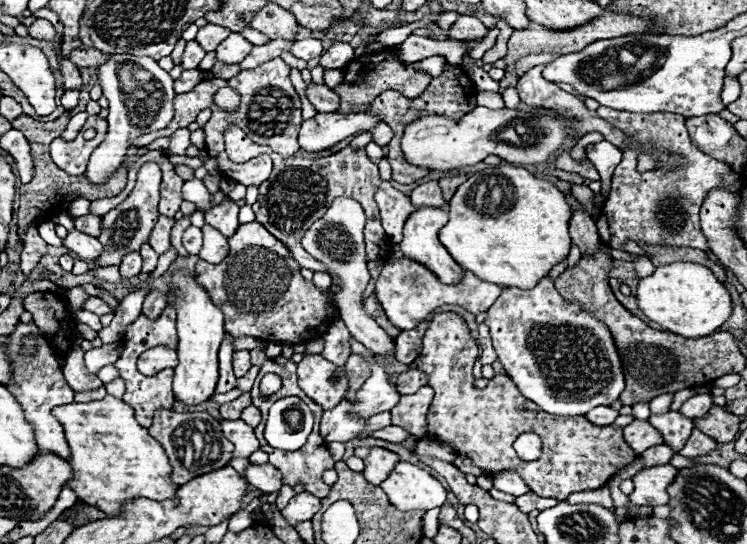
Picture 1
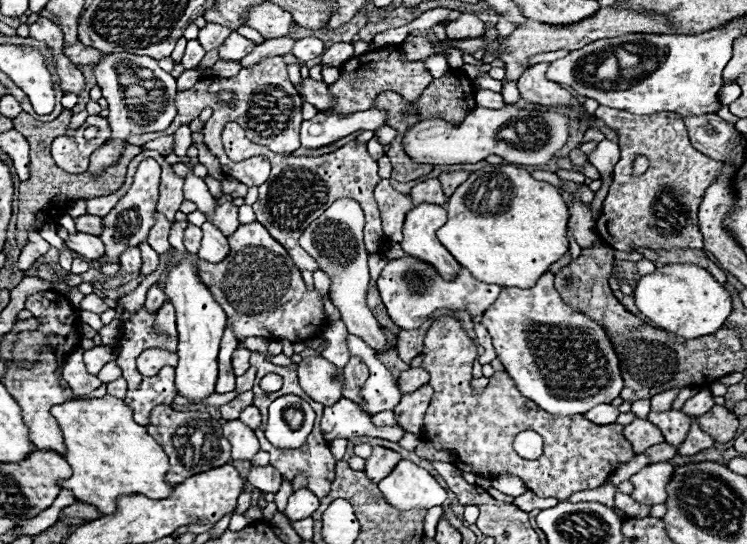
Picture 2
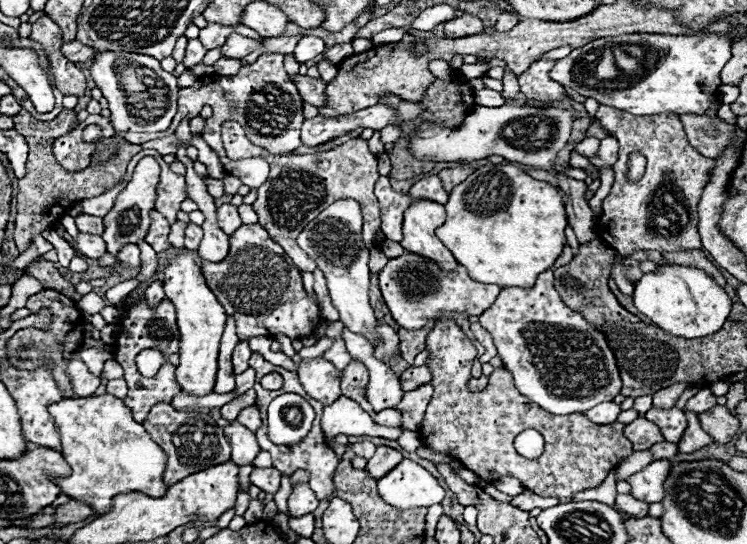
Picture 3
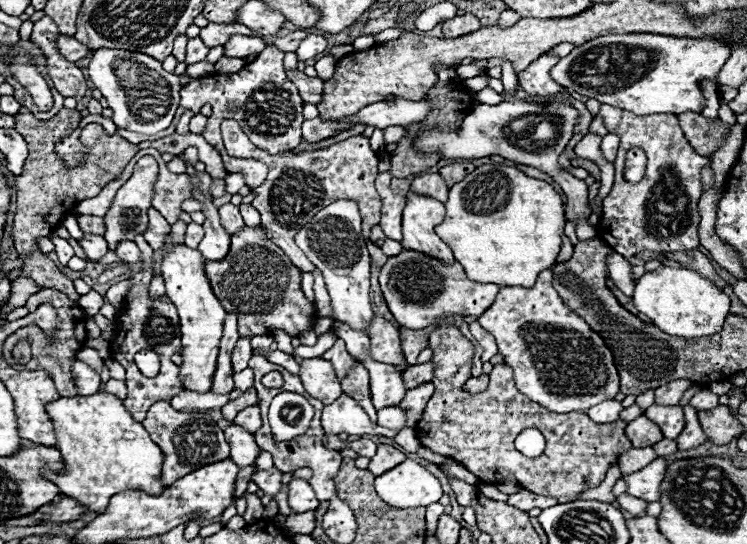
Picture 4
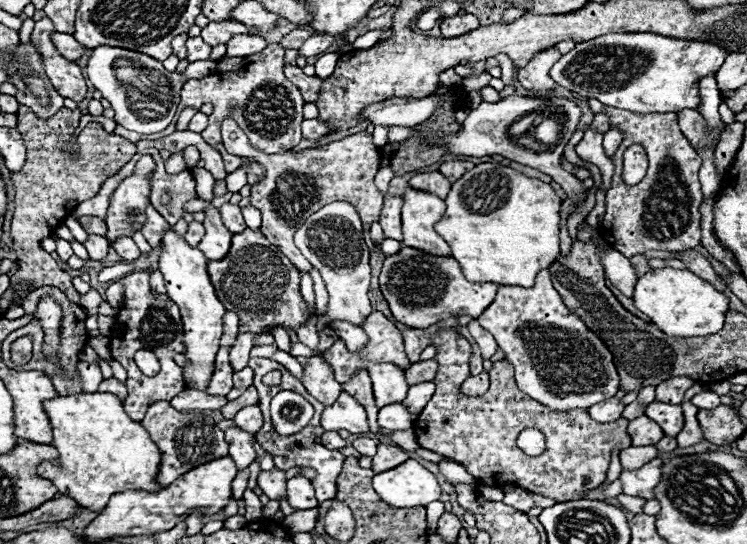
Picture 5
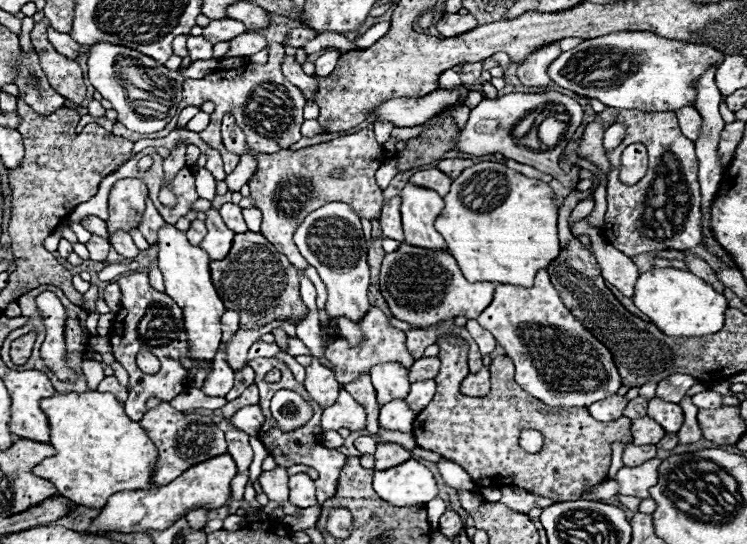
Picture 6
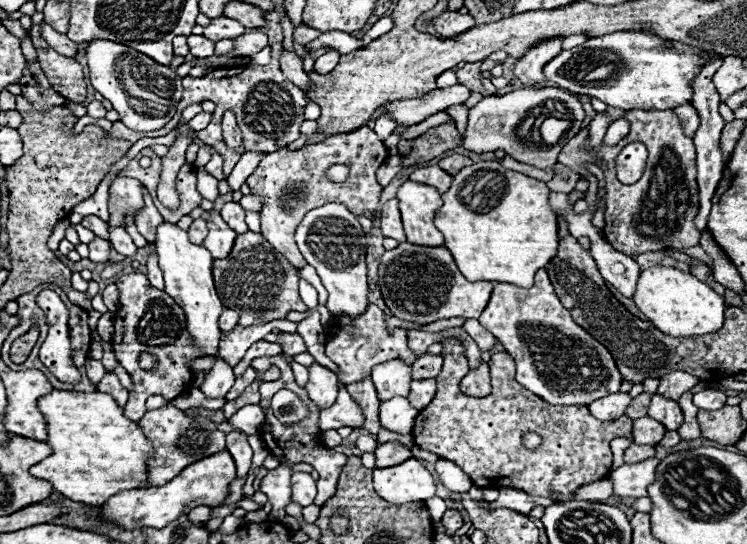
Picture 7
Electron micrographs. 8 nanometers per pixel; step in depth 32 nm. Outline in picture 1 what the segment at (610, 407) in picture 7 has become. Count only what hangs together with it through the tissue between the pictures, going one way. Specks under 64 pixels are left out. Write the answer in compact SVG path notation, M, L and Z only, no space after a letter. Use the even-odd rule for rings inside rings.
M600 406L600 408L592 408L586 414L586 420L590 420L594 426L610 426L614 420L618 418L618 412L610 406Z

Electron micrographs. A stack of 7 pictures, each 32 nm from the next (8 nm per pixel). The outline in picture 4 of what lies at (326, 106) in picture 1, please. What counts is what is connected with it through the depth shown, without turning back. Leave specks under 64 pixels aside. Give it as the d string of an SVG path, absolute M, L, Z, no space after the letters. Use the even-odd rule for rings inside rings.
M300 70L286 72L286 74L298 86L298 92L300 92L300 96L302 96L304 102L310 102L310 104L320 104L322 102L322 84L324 84L324 80L320 80L320 78L308 78Z

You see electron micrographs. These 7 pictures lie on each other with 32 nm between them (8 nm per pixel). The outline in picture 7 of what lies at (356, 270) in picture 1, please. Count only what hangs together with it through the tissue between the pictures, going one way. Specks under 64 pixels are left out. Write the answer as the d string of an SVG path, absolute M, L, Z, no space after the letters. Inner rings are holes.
M338 202L310 210L296 230L296 244L310 266L316 268L328 290L326 308L332 316L360 316L368 304L368 268L366 268L366 236L358 218Z

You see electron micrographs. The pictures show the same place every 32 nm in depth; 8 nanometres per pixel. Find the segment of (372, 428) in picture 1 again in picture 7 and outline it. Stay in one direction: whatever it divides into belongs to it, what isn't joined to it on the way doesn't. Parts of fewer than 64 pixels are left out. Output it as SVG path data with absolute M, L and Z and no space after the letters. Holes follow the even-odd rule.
M396 396L380 404L380 424L386 430L398 434L410 434L414 426L414 416L418 416L418 412L410 406L406 398Z

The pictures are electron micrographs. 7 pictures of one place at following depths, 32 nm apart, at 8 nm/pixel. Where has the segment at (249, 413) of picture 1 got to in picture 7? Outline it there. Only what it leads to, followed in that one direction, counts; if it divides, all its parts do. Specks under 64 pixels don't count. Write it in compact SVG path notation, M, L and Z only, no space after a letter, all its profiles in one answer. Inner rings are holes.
M248 404L240 408L228 422L244 434L258 434L264 424L264 410L258 404Z

